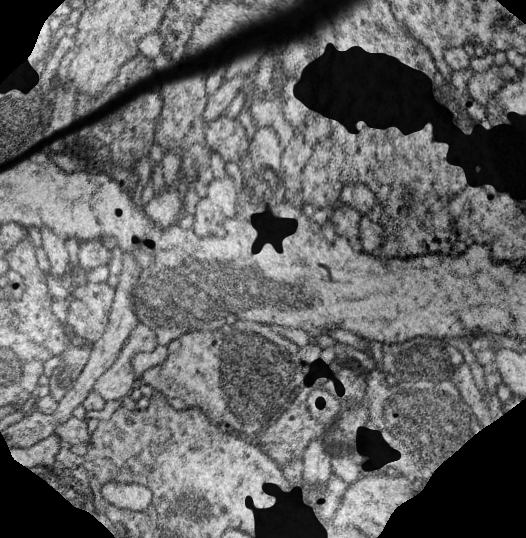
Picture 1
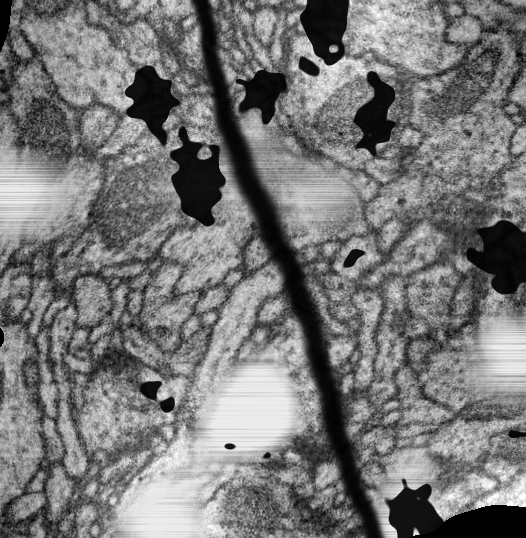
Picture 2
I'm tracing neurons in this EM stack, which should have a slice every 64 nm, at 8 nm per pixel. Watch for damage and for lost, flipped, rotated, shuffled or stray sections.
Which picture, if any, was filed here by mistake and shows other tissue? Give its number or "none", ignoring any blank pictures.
none

